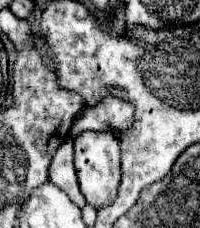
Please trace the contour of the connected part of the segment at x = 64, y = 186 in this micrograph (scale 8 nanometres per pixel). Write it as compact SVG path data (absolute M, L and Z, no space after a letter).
M65 140L59 150L55 152L55 158L49 166L49 180L59 186L63 192L67 192L67 196L71 198L73 204L77 204L79 208L83 208L87 202L83 198L83 194L79 192L79 182L75 176L75 168L73 168L73 140Z

